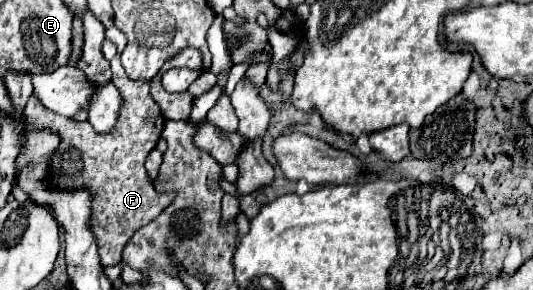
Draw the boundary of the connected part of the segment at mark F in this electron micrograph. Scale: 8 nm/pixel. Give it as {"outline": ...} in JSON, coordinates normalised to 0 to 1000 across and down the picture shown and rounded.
{"outline":[[[210,86],[210,100],[199,100],[199,128],[221,169],[206,224],[210,224],[210,286],[221,300],[229,334],[221,417],[210,452],[180,459],[165,417],[143,424],[131,403],[113,403],[94,376],[86,376],[83,362],[75,362],[75,348],[68,348],[64,328],[49,355],[45,403],[53,452],[94,445],[105,466],[113,466],[113,500],[90,541],[90,569],[94,569],[90,597],[98,617],[90,638],[109,659],[113,652],[143,659],[150,645],[169,659],[173,672],[169,783],[180,803],[180,845],[191,914],[225,914],[229,859],[240,838],[240,824],[251,810],[255,790],[263,790],[263,776],[274,776],[278,762],[296,748],[308,714],[315,714],[323,666],[293,666],[285,617],[270,583],[270,555],[278,528],[289,514],[308,445],[308,403],[300,390],[300,369],[278,328],[278,286],[240,272],[225,217],[225,190],[236,162],[236,121]]]}

